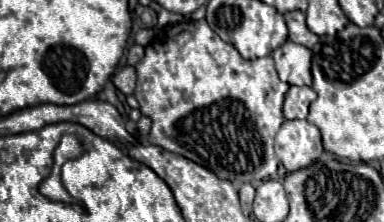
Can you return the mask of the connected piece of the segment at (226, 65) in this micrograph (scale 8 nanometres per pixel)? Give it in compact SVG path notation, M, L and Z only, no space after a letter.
M201 19L183 21L167 29L155 43L145 47L145 55L135 65L135 71L135 99L139 101L139 111L151 119L149 143L203 165L219 179L231 181L235 187L275 177L279 159L273 151L273 139L285 119L281 107L289 85L277 77L271 57L253 61L239 57L237 49L227 45L207 21Z

